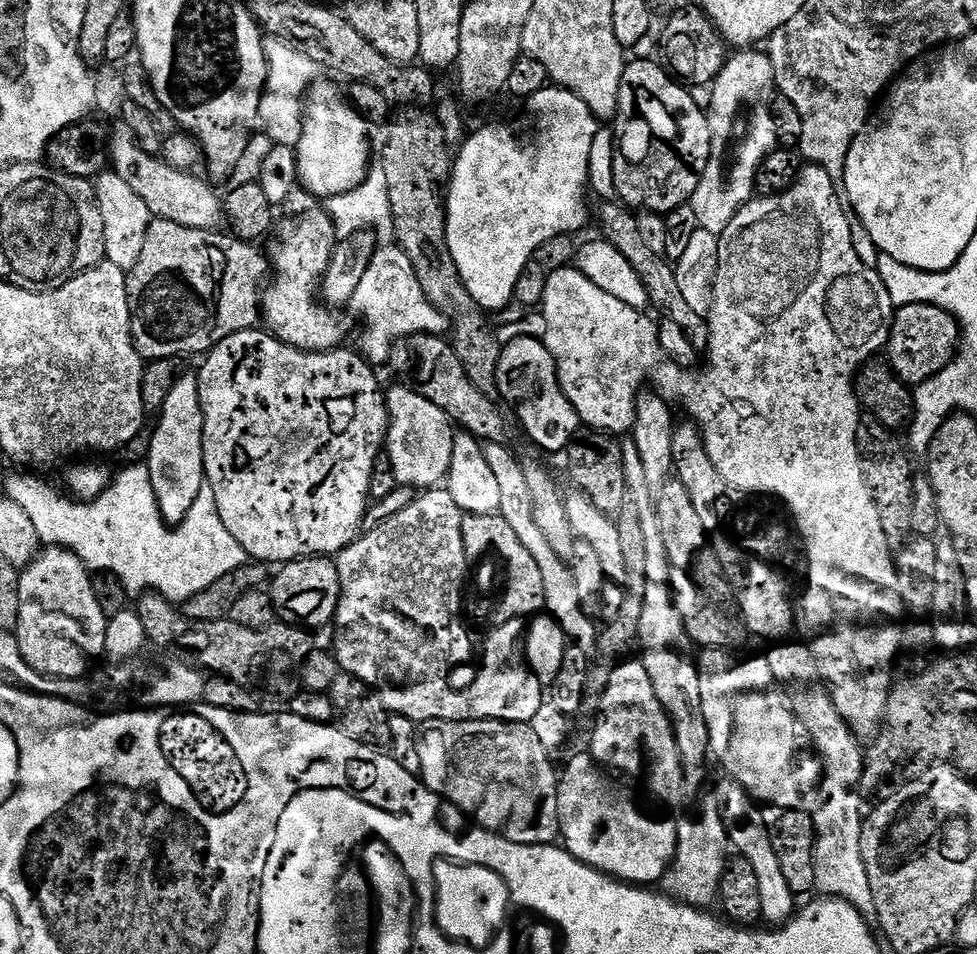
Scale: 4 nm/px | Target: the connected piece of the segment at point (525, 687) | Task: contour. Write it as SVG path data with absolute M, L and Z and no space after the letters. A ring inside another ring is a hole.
M523 619L506 622L500 627L493 627L488 633L488 641L484 644L484 657L480 660L480 669L472 680L472 685L466 688L466 695L474 700L474 706L466 713L470 720L495 720L505 724L531 725L532 719L539 708L546 704L546 692L540 679L532 673L528 667L528 661L524 654L524 642L526 639L526 624Z

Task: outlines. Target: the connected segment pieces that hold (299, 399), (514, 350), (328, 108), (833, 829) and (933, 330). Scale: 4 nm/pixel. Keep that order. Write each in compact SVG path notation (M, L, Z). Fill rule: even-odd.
M264 330L239 332L226 338L218 347L203 357L204 365L198 371L200 386L200 405L204 415L204 479L207 491L212 491L212 500L216 503L215 515L226 526L245 553L253 561L263 562L268 566L283 566L293 560L305 558L328 558L347 548L361 533L370 507L368 490L372 486L372 471L376 468L376 456L372 448L385 443L388 430L388 406L383 391L376 392L374 368L365 357L355 351L347 352L344 346L335 350L317 350L314 352L293 351L292 368L284 364L271 364L268 352L281 351L282 345L275 336Z
M535 335L518 338L501 347L494 369L494 388L508 404L516 407L516 416L524 432L544 452L563 453L573 443L576 428L581 427L580 417L564 397L556 378L556 364L548 353L543 339Z
M317 82L304 102L302 131L294 145L299 183L316 196L344 196L359 188L369 175L368 130L370 124L332 84Z
M825 779L822 786L824 793L820 796L820 805L816 808L816 813L811 813L810 828L814 833L814 843L812 846L812 857L814 858L814 885L815 891L824 898L835 898L837 901L843 902L845 905L856 909L860 914L867 914L873 911L872 891L870 890L870 878L866 878L866 866L862 862L862 854L860 853L860 839L862 838L862 830L864 829L864 820L862 812L860 816L860 800L851 787L842 786L842 782L830 782Z
M932 304L897 307L891 317L890 331L886 336L888 364L892 367L893 374L896 375L895 379L905 386L925 384L929 378L942 371L952 360L957 340L957 325L946 310L935 308Z

